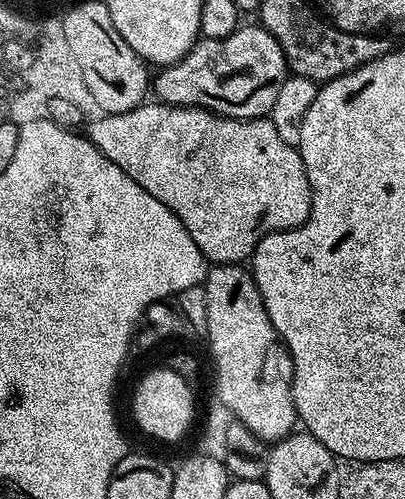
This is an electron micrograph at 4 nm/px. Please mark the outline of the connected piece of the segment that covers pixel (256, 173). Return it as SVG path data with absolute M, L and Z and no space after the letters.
M140 105L132 111L117 113L116 115L100 114L98 116L100 119L95 119L92 123L90 120L86 124L85 134L87 140L102 155L109 157L109 161L113 161L113 165L117 165L117 169L121 169L129 177L133 177L133 181L137 181L137 185L141 185L141 189L145 189L153 197L157 197L157 201L161 201L161 205L168 207L179 218L181 225L185 225L189 237L193 237L197 249L201 249L201 253L208 264L242 264L244 261L250 260L251 256L255 254L256 245L267 235L272 235L274 231L292 231L307 220L311 212L311 186L309 185L309 177L305 173L305 165L299 156L299 148L294 142L287 143L286 137L270 123L272 121L270 118L230 119L224 115L217 115L214 111L204 111L201 107L180 107L178 110L171 109L166 113L168 115L164 117L163 124L152 135L151 111L147 108L147 105Z

